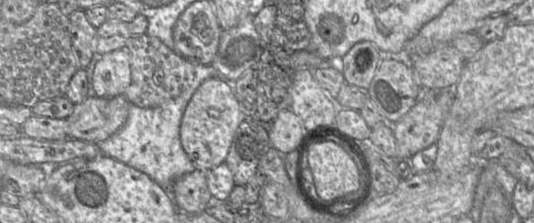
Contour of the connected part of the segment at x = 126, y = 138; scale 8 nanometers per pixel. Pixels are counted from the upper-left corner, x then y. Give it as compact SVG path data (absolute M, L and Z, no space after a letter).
M192 63L192 75L180 95L158 107L144 108L130 102L126 123L116 133L97 143L103 155L127 164L153 179L174 201L173 183L179 177L196 169L180 141L180 125L184 111L191 97L201 83L212 77L223 76L210 64Z

